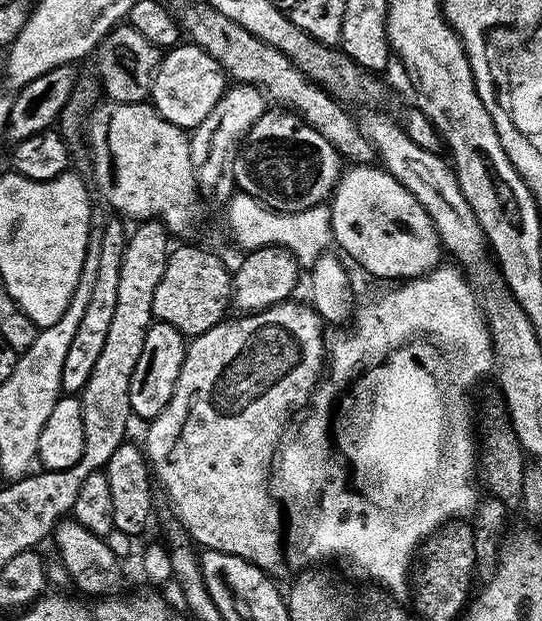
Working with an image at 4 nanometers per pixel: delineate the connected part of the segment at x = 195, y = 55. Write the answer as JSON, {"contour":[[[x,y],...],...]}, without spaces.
{"contour":[[[180,44],[166,51],[160,57],[159,66],[149,81],[150,105],[155,107],[161,117],[169,120],[169,124],[177,124],[188,132],[201,124],[201,120],[205,120],[205,116],[208,116],[229,87],[229,79],[217,64],[217,60],[213,60],[209,52],[194,44]]]}

